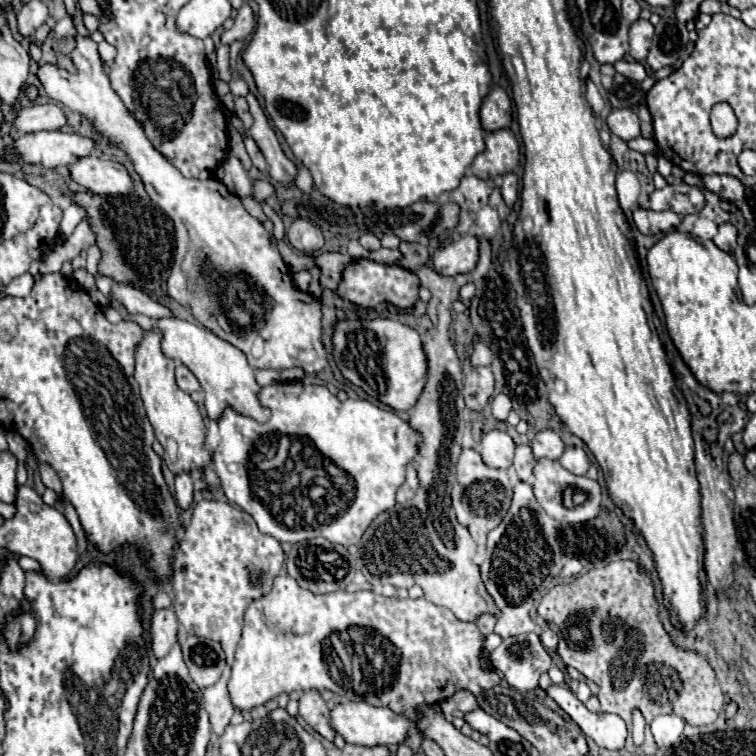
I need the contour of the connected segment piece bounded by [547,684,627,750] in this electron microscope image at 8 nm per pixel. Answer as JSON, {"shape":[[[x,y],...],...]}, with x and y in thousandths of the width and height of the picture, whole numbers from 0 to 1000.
{"shape":[[[729,905],[724,910],[724,918],[766,958],[774,974],[784,976],[792,987],[806,989],[806,992],[821,992],[829,976],[829,963],[827,955],[803,942],[782,942],[774,937],[774,931],[753,913],[737,905]]]}

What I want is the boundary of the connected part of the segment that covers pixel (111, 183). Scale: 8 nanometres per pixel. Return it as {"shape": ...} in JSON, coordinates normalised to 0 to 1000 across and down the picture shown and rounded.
{"shape":[[[112,206],[91,220],[94,235],[115,251],[134,259],[155,259],[176,254],[176,235],[168,222],[149,212]]]}

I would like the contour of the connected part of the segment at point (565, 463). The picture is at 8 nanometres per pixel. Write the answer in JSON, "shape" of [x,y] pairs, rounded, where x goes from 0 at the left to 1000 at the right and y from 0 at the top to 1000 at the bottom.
{"shape":[[[750,590],[739,611],[742,611],[745,619],[750,619],[753,624],[766,627],[766,630],[774,630],[776,622],[779,622],[779,616],[782,616],[774,595],[771,593],[761,593],[761,590]]]}

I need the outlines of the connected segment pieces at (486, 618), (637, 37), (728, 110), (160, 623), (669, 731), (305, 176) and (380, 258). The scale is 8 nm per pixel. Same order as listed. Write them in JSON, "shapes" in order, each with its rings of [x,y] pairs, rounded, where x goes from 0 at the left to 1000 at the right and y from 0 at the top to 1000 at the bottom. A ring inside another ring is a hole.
{"shapes":[[[[636,812],[631,820],[628,820],[628,825],[631,825],[631,831],[644,841],[644,839],[649,839],[652,836],[652,825],[657,823],[657,815],[655,812]]],[[[840,26],[835,34],[832,34],[832,71],[843,79],[843,82],[851,82],[856,77],[856,69],[858,69],[858,61],[861,61],[861,48],[864,48],[864,32],[858,26]]],[[[951,135],[940,143],[940,167],[948,180],[959,183],[967,180],[975,169],[975,156],[970,151],[970,143],[962,135]]],[[[229,804],[205,807],[200,841],[202,841],[202,865],[208,870],[216,870],[229,857],[229,852],[234,849],[234,836],[237,836],[237,820]]],[[[893,944],[869,947],[861,955],[861,968],[864,968],[864,976],[866,976],[869,987],[872,989],[885,989],[885,987],[896,984],[901,979],[903,960],[906,960],[906,955]]],[[[396,220],[393,222],[393,246],[396,246],[396,251],[411,254],[411,243],[414,243],[414,235],[411,235],[409,225],[403,220]]],[[[501,328],[496,333],[488,336],[488,344],[496,344],[496,347],[504,347],[504,349],[525,349],[528,344],[528,331],[512,331],[512,328]]]]}

